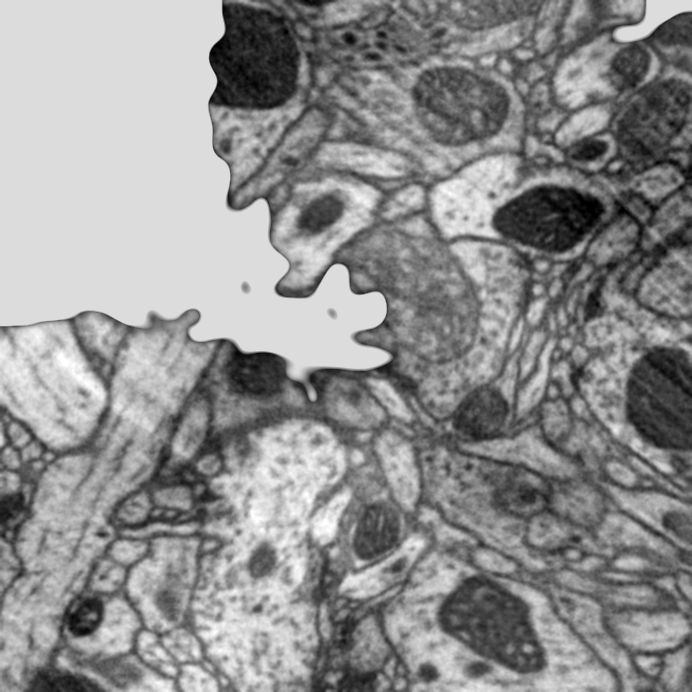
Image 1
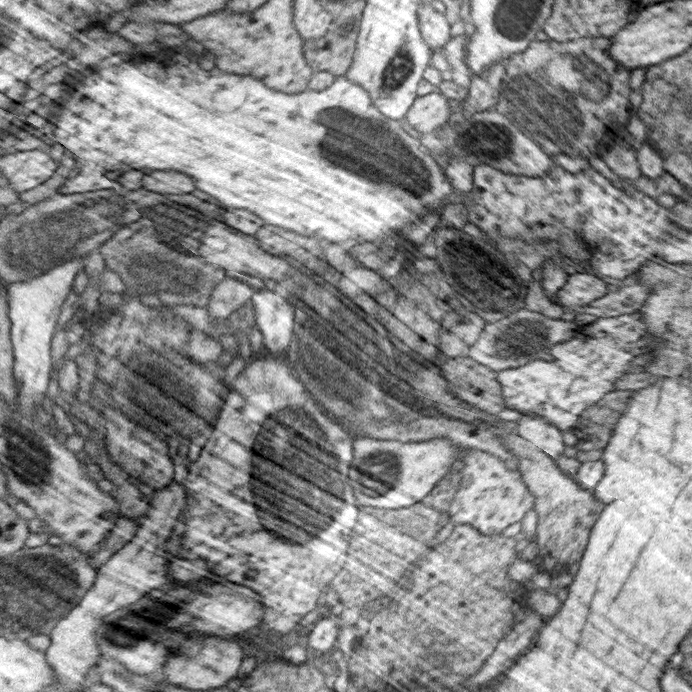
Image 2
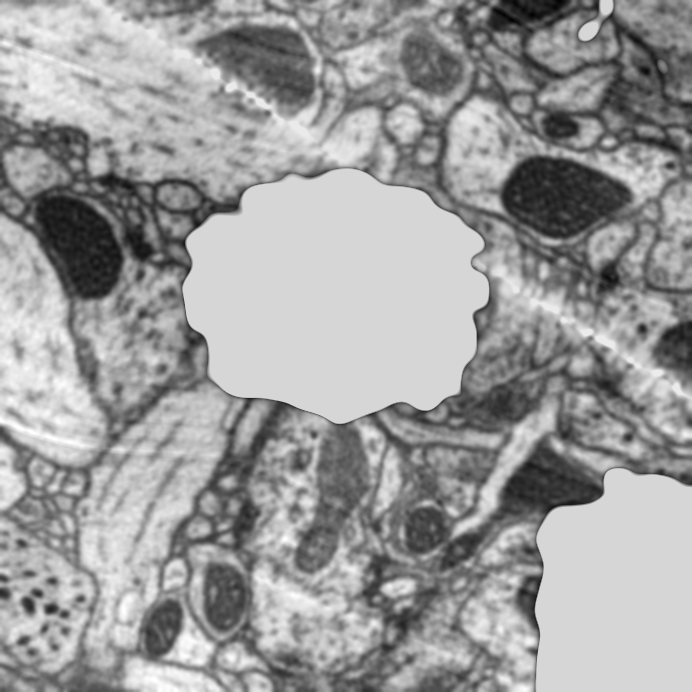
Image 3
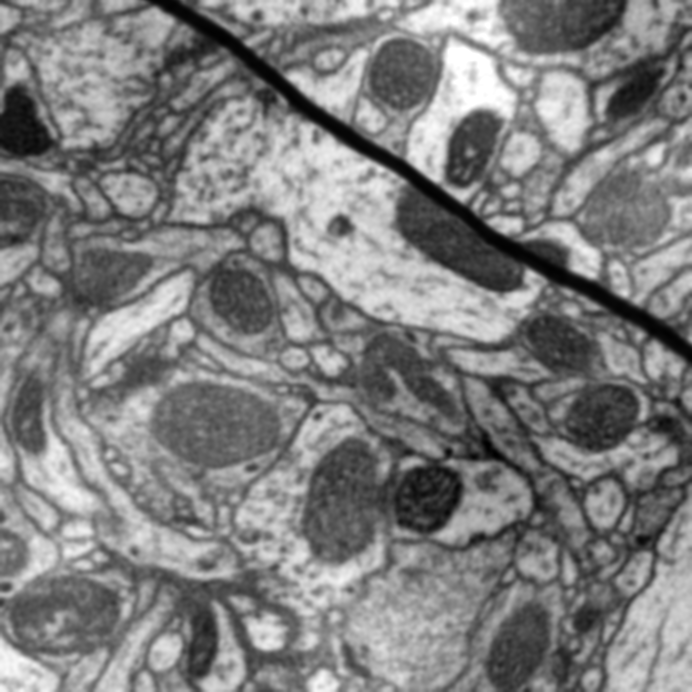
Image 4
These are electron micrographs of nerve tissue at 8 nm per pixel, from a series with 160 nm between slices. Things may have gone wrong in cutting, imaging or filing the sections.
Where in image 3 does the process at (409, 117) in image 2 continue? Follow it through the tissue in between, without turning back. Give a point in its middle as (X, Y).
(406, 123)

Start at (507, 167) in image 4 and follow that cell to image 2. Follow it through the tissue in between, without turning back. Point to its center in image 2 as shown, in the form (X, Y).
(435, 28)

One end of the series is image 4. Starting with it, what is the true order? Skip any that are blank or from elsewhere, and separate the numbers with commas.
4, 2, 3, 1

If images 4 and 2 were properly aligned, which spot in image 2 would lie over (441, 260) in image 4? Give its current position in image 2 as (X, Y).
(369, 176)

